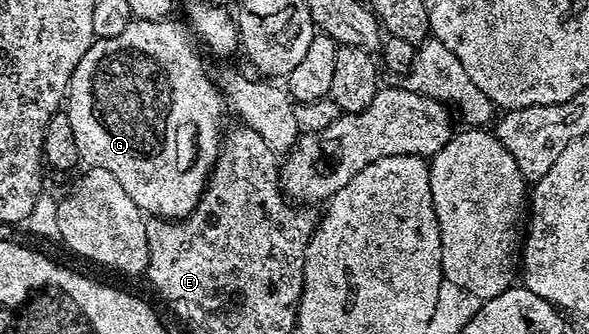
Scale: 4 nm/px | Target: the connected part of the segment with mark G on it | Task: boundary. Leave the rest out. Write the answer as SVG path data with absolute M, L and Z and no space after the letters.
M134 19L127 27L127 31L115 35L115 39L97 39L93 46L79 59L79 67L69 80L69 92L67 94L67 112L71 119L71 132L75 135L75 147L79 147L81 161L86 166L111 171L115 179L127 195L142 211L142 214L166 219L180 219L187 217L199 203L199 199L205 190L205 184L209 181L209 175L213 171L213 165L217 161L217 155L221 152L223 140L223 128L221 129L221 109L223 110L223 98L221 90L217 88L214 78L205 74L205 65L193 46L193 37L185 25L180 25L174 19L162 19L160 21L138 21Z

